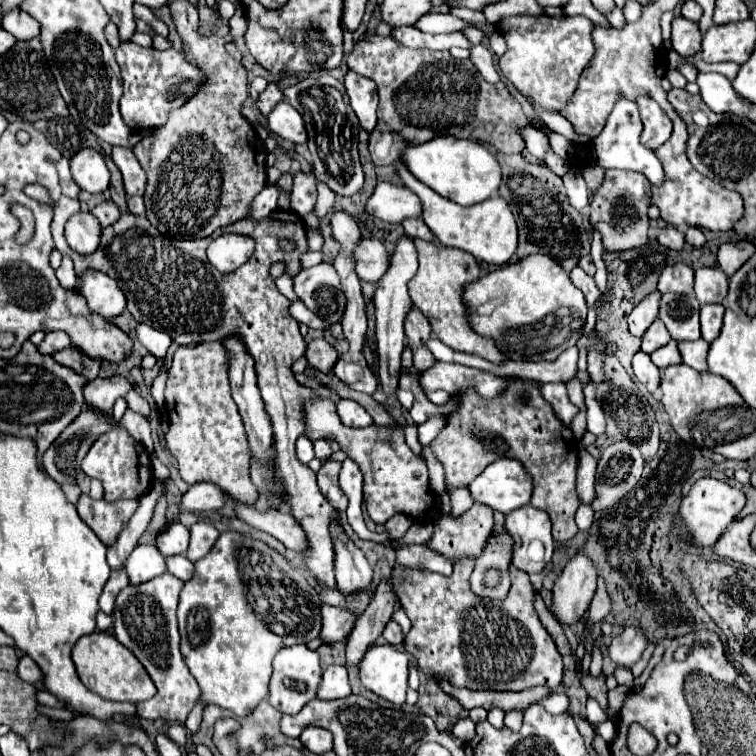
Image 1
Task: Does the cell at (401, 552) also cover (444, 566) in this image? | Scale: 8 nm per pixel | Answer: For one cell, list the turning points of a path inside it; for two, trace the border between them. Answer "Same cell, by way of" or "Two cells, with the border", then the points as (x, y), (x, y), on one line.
Same cell, by way of (423, 558)

